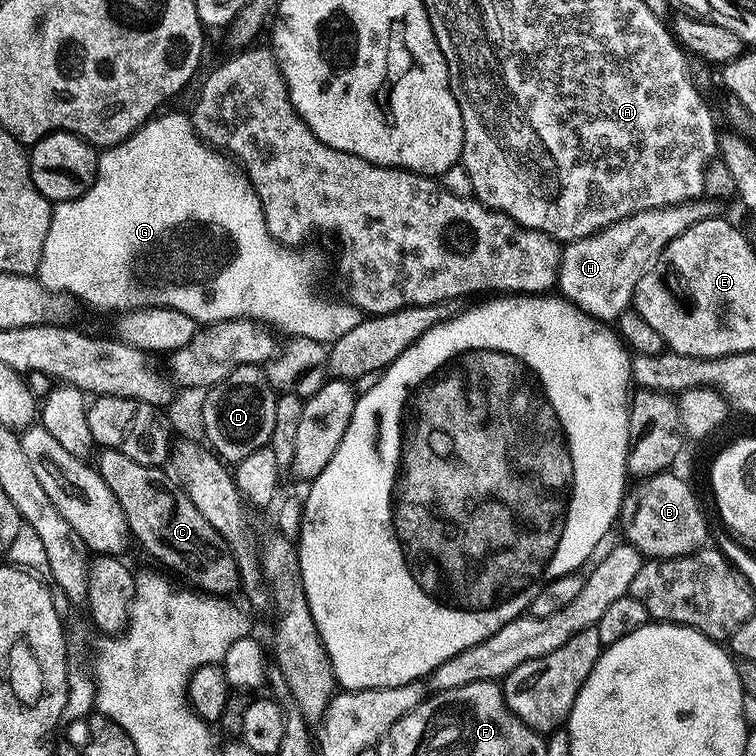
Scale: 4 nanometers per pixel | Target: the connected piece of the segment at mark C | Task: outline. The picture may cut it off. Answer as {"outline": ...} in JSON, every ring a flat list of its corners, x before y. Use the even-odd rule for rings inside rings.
{"outline":[[105,448,99,454,100,477,106,486,110,486,110,494,114,494,118,506,122,506,122,514,135,543,137,540,158,563,181,572,193,589,225,598,231,597,231,592,241,591,239,568,230,546,202,518,194,503,163,467,142,466,113,448]]}

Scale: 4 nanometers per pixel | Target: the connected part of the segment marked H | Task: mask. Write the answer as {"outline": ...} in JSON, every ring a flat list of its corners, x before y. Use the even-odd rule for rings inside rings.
{"outline":[[697,198,687,204,670,204,664,208,651,208,635,212,632,216,622,218,594,234,581,240,569,240,563,245,560,253,560,278,558,281,559,295,572,304,577,304,583,312,588,312,596,320,605,322,615,321,623,312,629,311,632,304,632,295,636,292,642,274,652,265,653,260,659,256,660,251,671,240,678,238,690,226,717,215,717,206,711,199]]}

